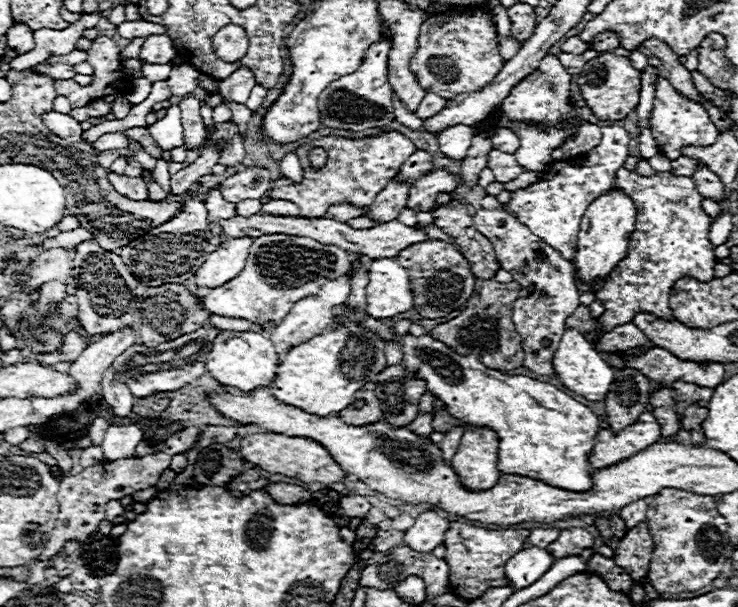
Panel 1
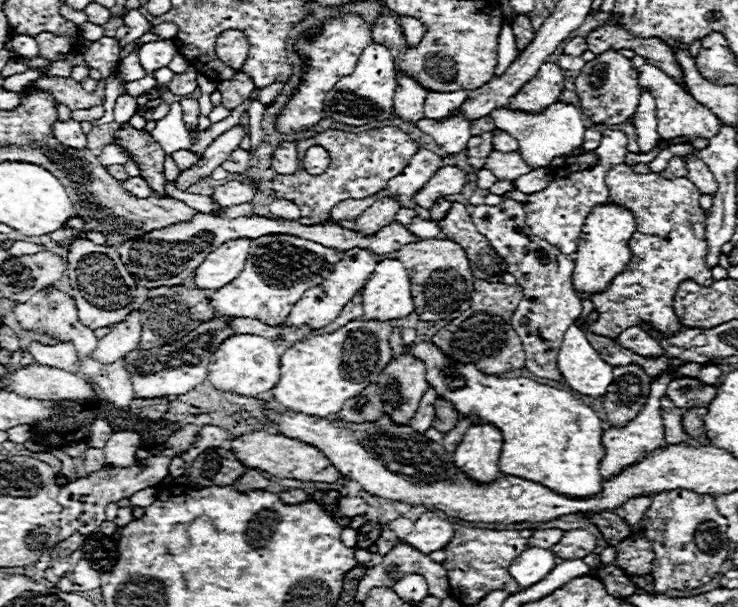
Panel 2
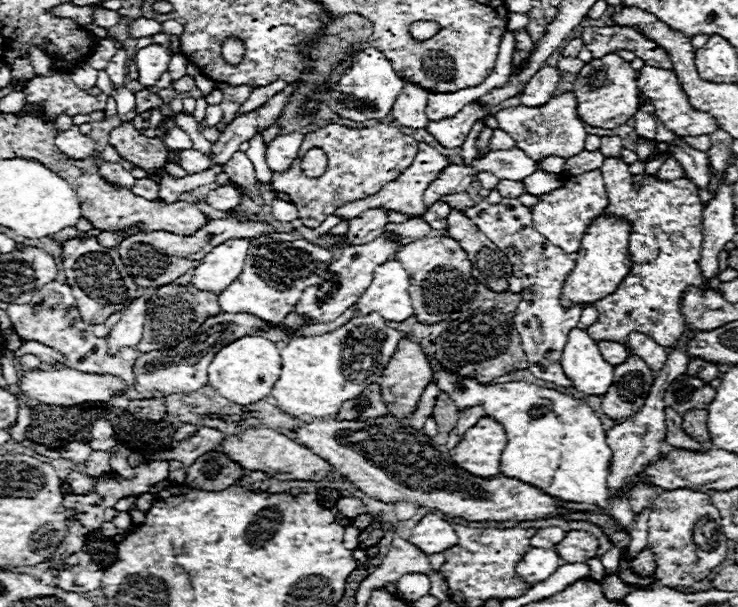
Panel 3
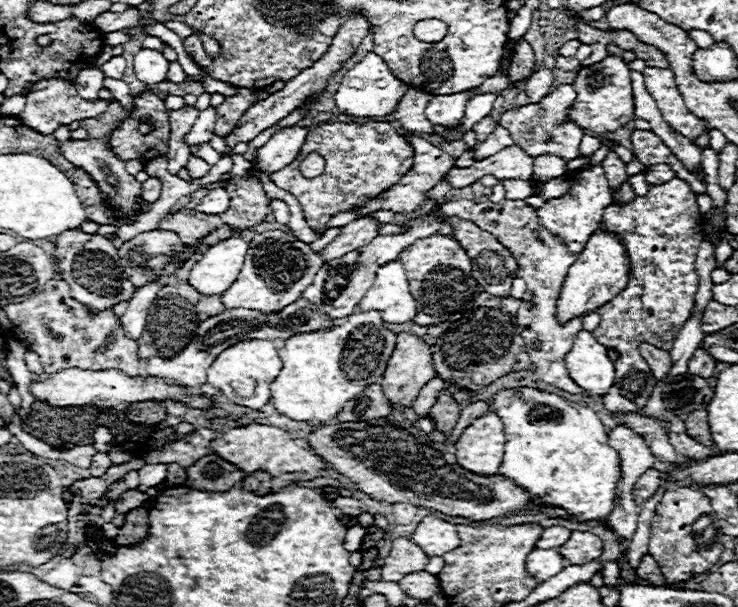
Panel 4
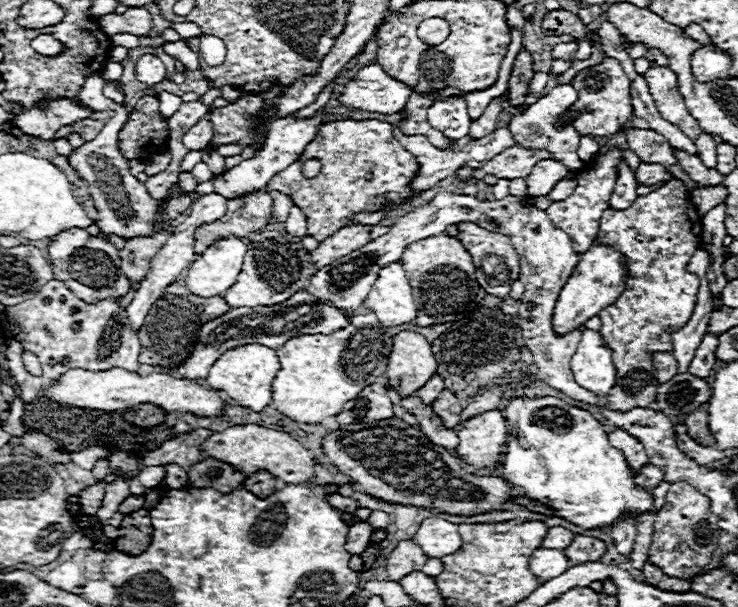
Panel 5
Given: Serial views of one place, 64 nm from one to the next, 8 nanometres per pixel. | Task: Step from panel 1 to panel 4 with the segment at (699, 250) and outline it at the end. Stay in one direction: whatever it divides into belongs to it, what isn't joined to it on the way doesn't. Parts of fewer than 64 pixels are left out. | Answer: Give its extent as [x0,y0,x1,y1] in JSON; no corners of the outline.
[592,152,704,414]

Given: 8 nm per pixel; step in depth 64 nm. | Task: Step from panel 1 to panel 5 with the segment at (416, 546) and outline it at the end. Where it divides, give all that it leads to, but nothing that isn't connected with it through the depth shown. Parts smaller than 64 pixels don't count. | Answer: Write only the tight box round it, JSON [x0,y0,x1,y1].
[412,518,462,558]

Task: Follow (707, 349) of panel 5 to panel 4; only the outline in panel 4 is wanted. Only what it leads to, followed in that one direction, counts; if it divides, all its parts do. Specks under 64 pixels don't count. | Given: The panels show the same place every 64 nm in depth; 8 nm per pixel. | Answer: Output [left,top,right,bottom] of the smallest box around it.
[688,348,716,380]

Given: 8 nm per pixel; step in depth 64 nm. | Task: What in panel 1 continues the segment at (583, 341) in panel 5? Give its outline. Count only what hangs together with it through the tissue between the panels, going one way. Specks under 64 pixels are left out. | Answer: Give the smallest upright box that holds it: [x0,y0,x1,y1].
[552,330,614,402]

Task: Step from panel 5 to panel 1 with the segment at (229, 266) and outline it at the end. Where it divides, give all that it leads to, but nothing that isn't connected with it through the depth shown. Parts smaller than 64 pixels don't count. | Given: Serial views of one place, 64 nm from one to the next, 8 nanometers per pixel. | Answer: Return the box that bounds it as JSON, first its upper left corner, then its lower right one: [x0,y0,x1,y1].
[194,236,252,286]

